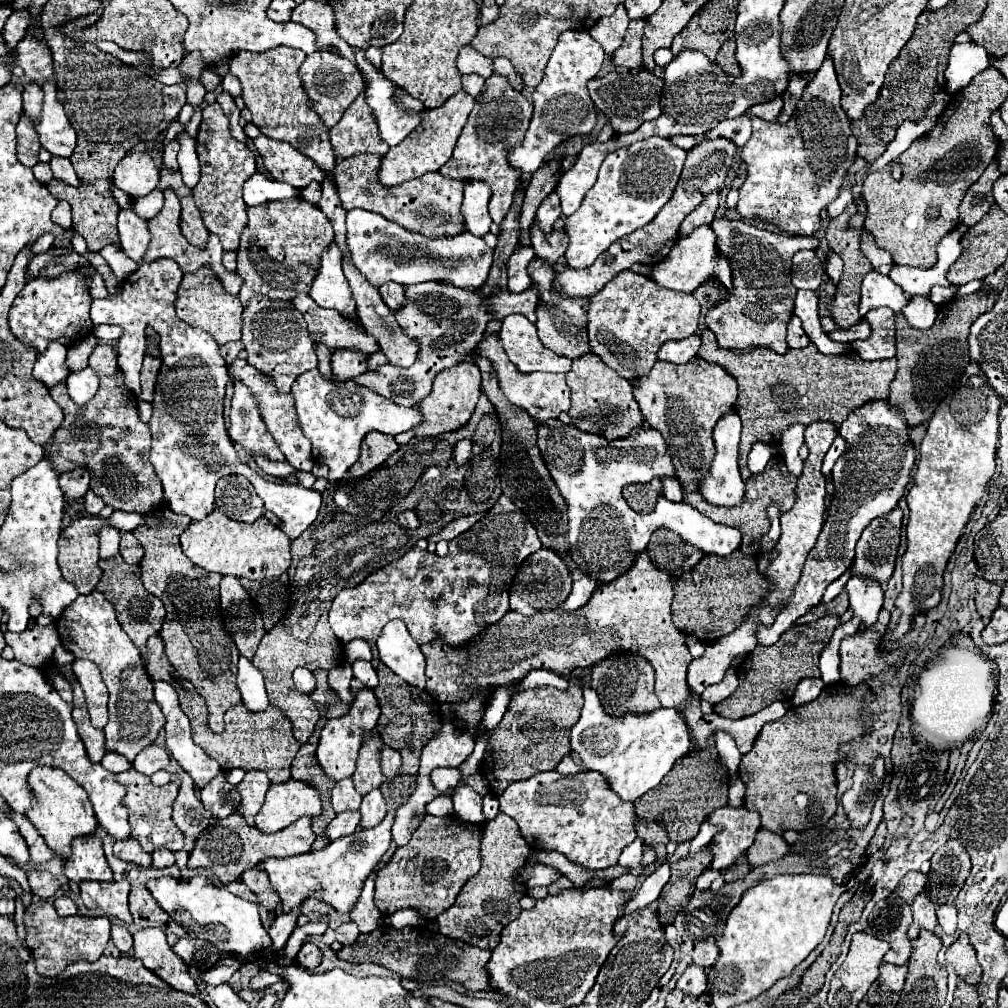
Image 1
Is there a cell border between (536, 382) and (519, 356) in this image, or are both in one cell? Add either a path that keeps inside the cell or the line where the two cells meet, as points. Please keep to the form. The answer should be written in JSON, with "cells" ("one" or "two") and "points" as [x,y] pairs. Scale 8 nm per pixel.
{"cells":"two","points":[[498,335],[509,361],[513,363],[520,374],[544,372],[564,373],[566,375]]}

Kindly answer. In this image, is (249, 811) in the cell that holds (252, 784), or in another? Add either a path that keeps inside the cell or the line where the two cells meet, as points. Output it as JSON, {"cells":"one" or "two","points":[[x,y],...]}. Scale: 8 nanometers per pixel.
{"cells":"one","points":[[255,798]]}

